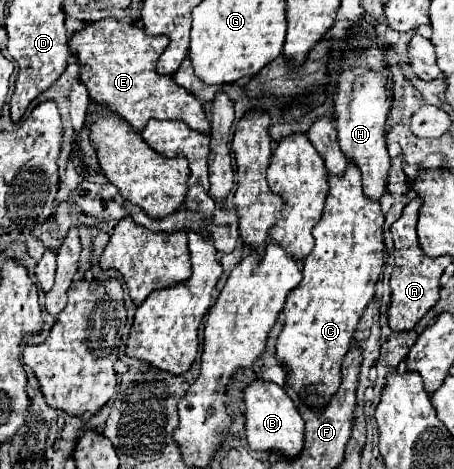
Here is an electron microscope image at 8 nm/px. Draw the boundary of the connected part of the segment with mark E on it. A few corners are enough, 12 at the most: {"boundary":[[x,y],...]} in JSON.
{"boundary":[[110,17],[70,39],[80,81],[136,131],[202,103],[156,73],[168,37]]}

